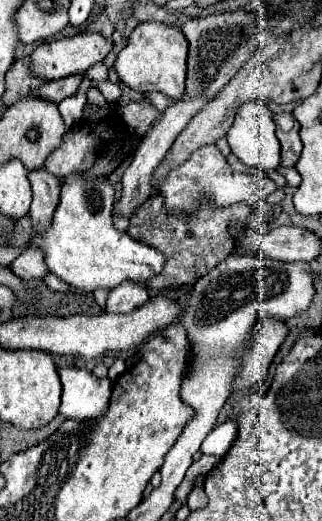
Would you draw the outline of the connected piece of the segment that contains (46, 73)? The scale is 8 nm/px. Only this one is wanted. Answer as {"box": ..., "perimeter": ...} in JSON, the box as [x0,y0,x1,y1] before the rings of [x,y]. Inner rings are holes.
{"box":[31,33,113,79],"perimeter":[[[77,33],[73,37],[63,37],[63,39],[55,39],[55,41],[47,41],[41,43],[33,53],[31,53],[31,69],[37,77],[43,79],[61,79],[67,75],[75,75],[75,73],[85,73],[91,65],[99,63],[105,59],[105,55],[113,49],[113,43],[103,37],[101,33]]]}

